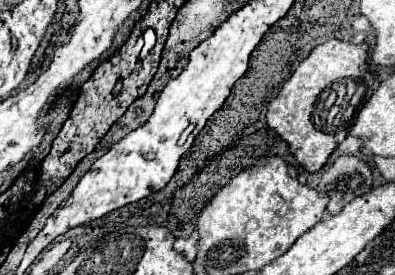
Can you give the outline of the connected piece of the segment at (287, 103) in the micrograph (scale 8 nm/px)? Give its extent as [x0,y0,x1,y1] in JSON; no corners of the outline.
[266,39,374,173]

